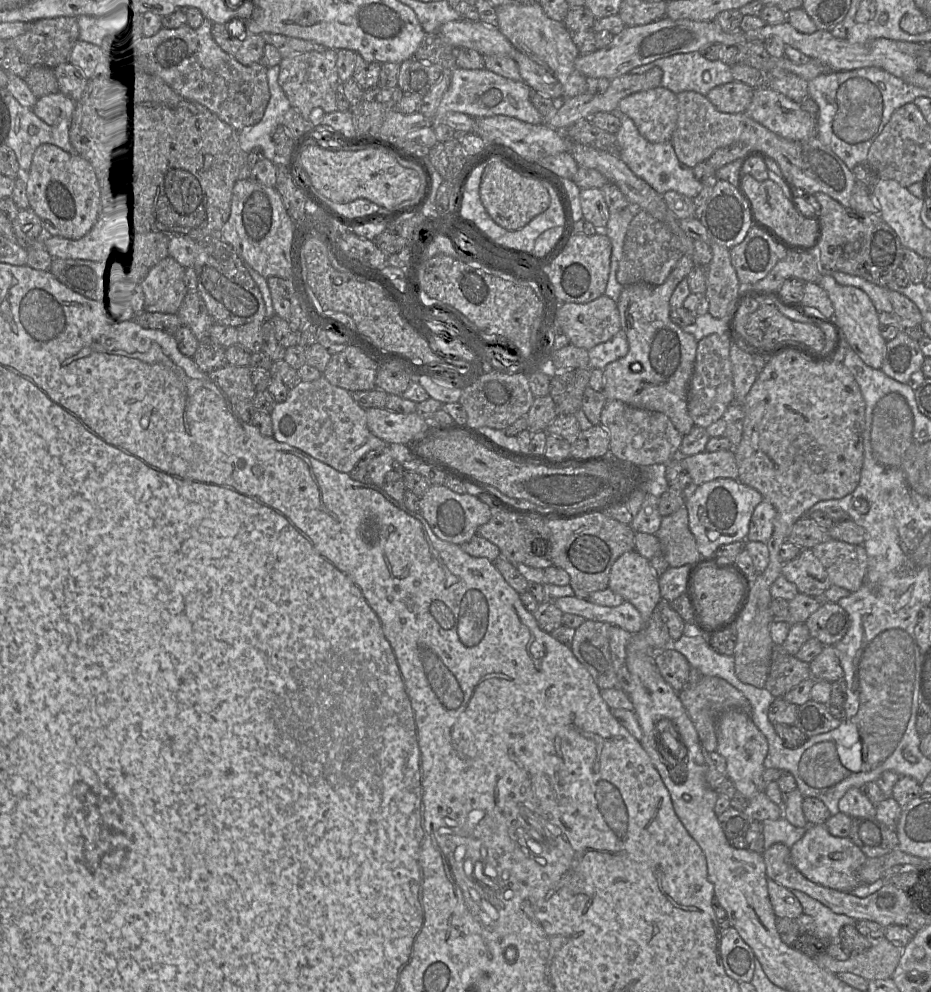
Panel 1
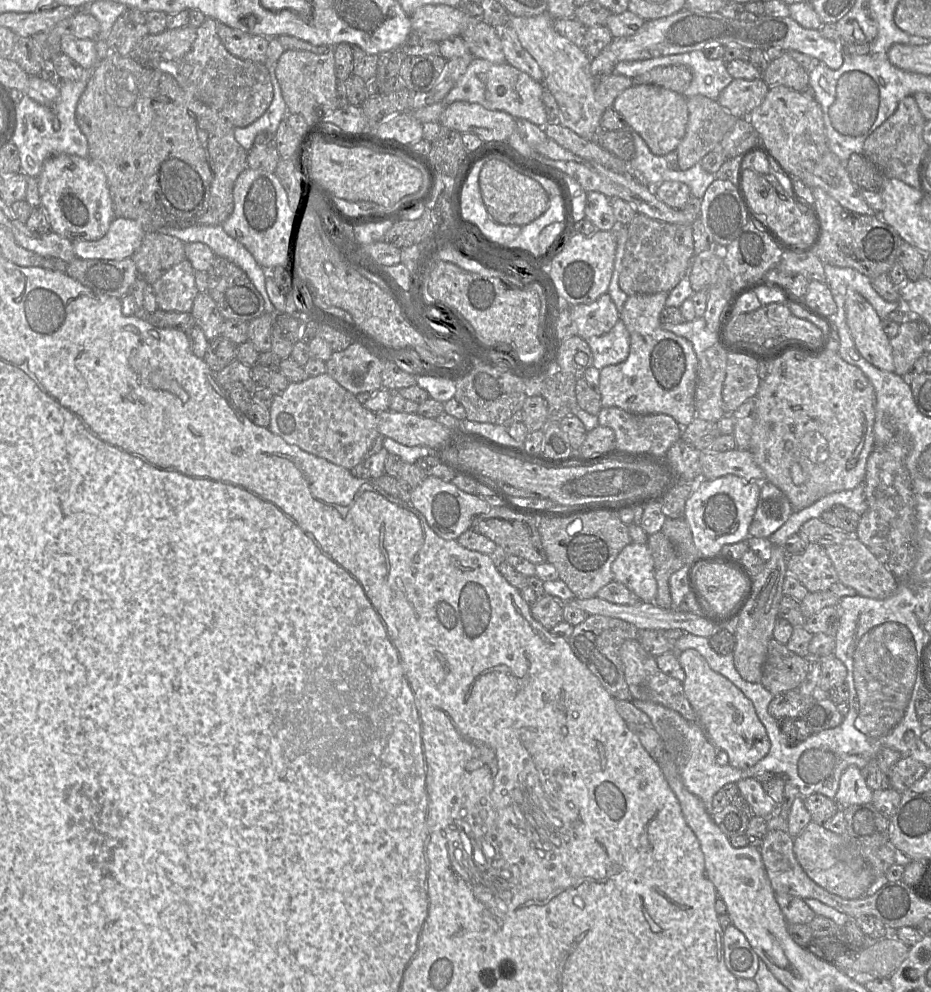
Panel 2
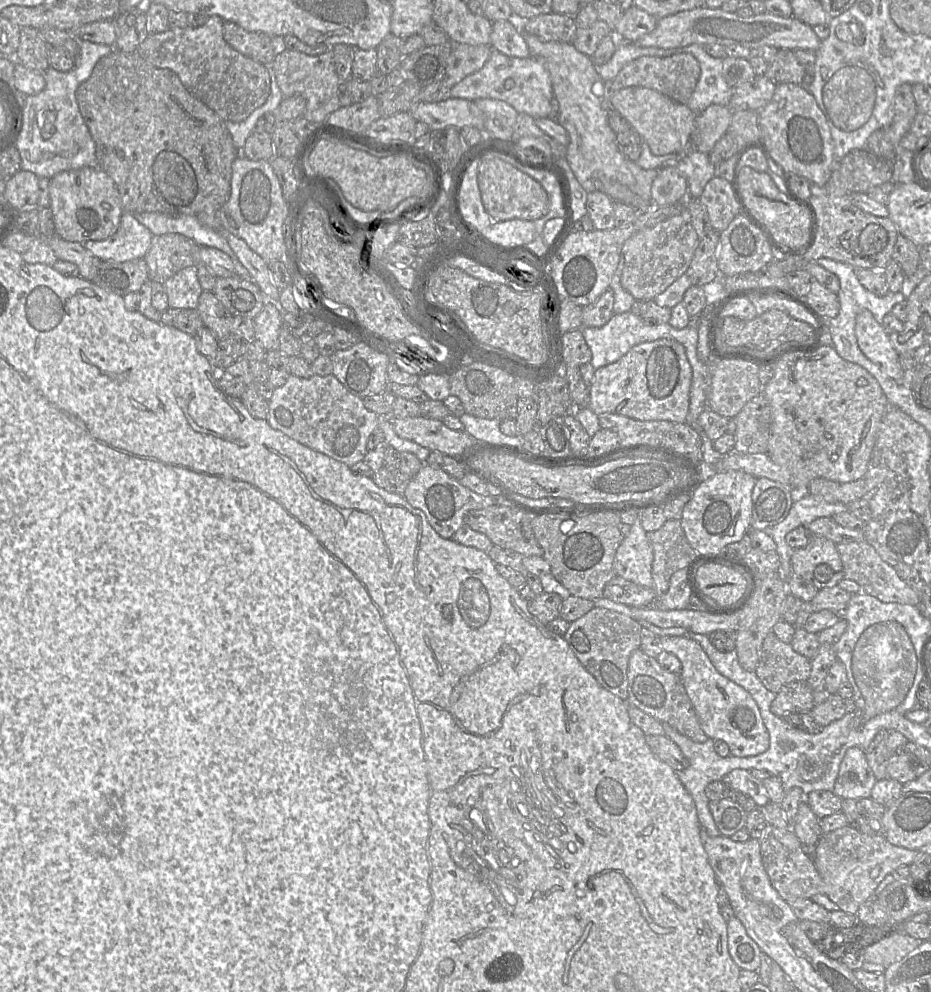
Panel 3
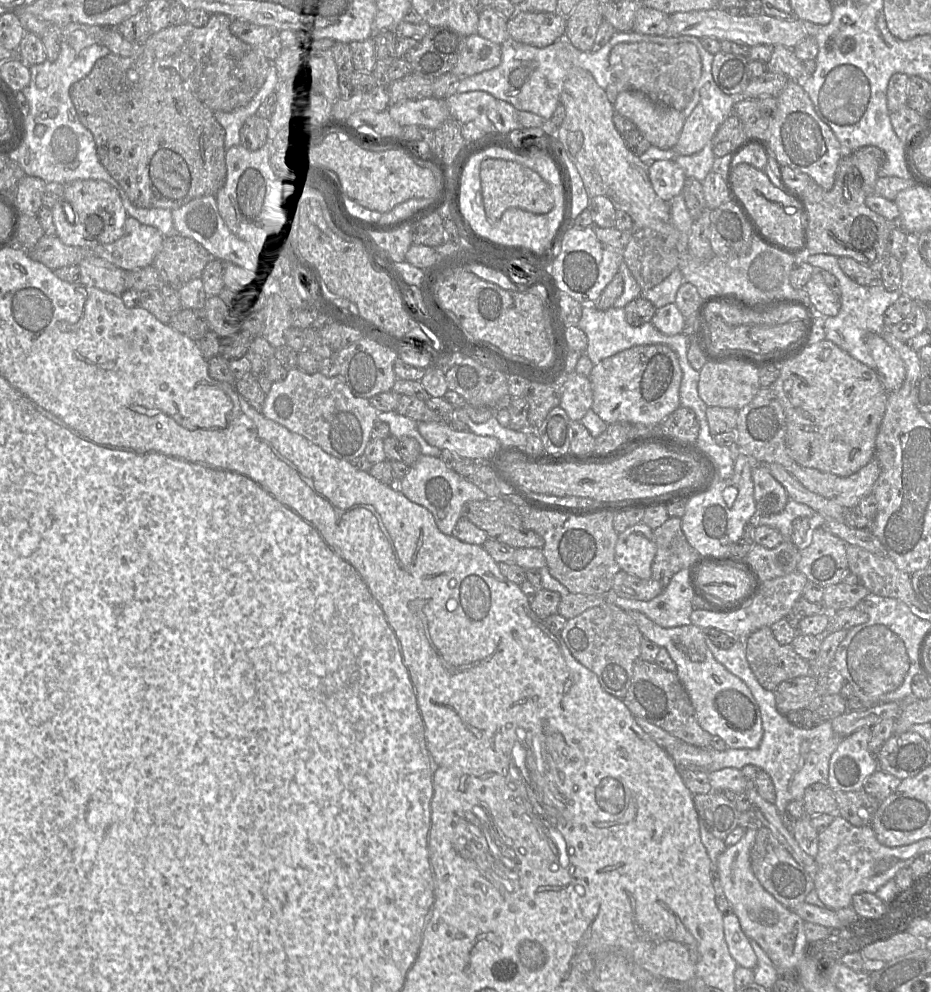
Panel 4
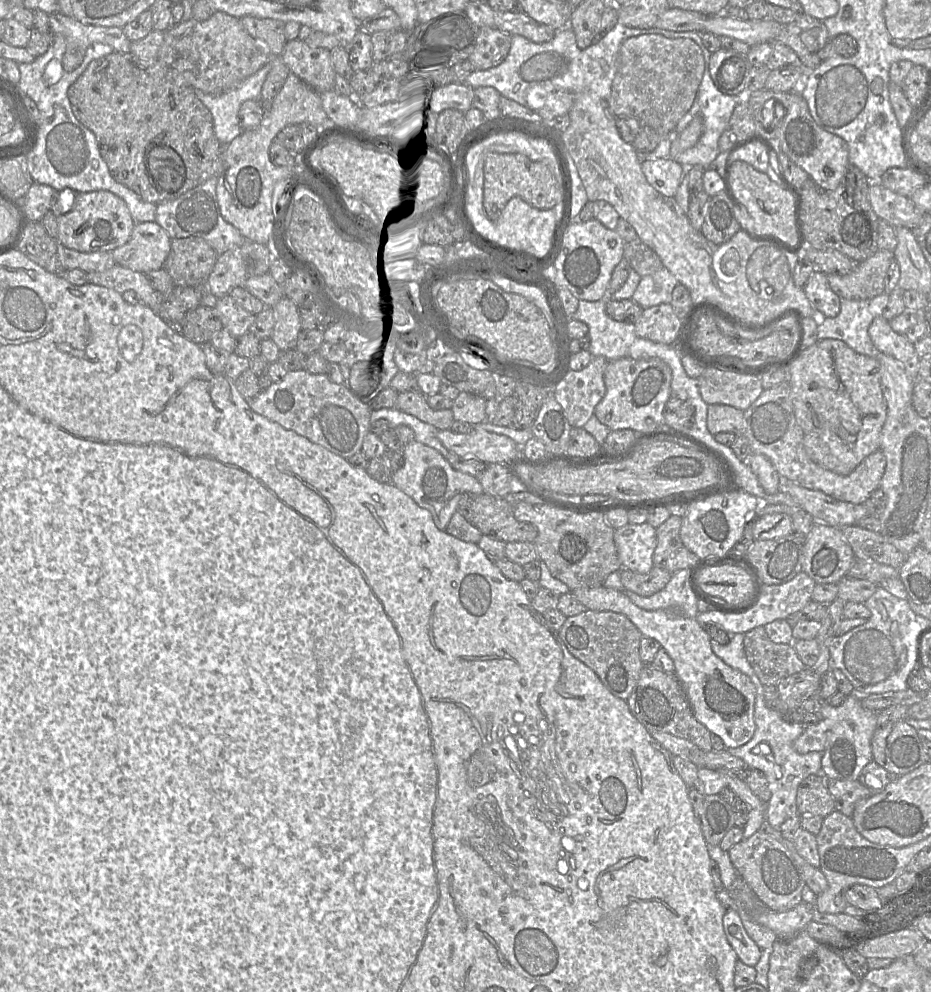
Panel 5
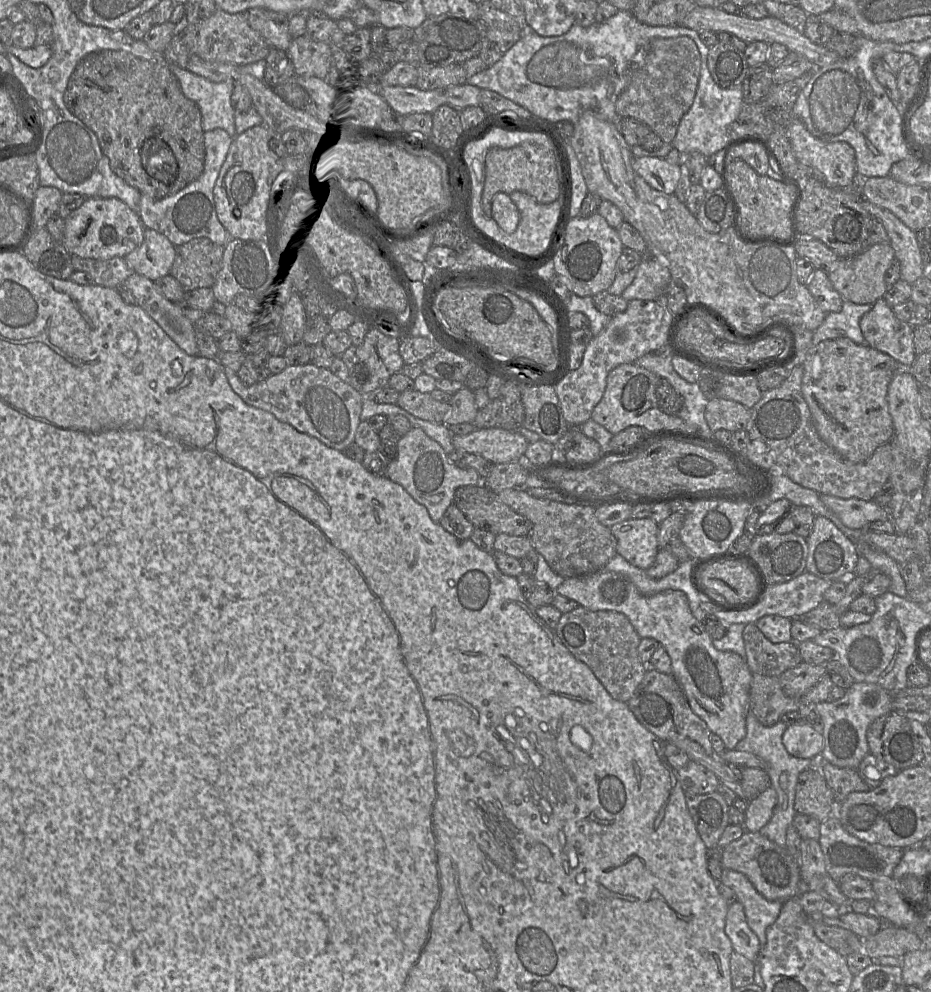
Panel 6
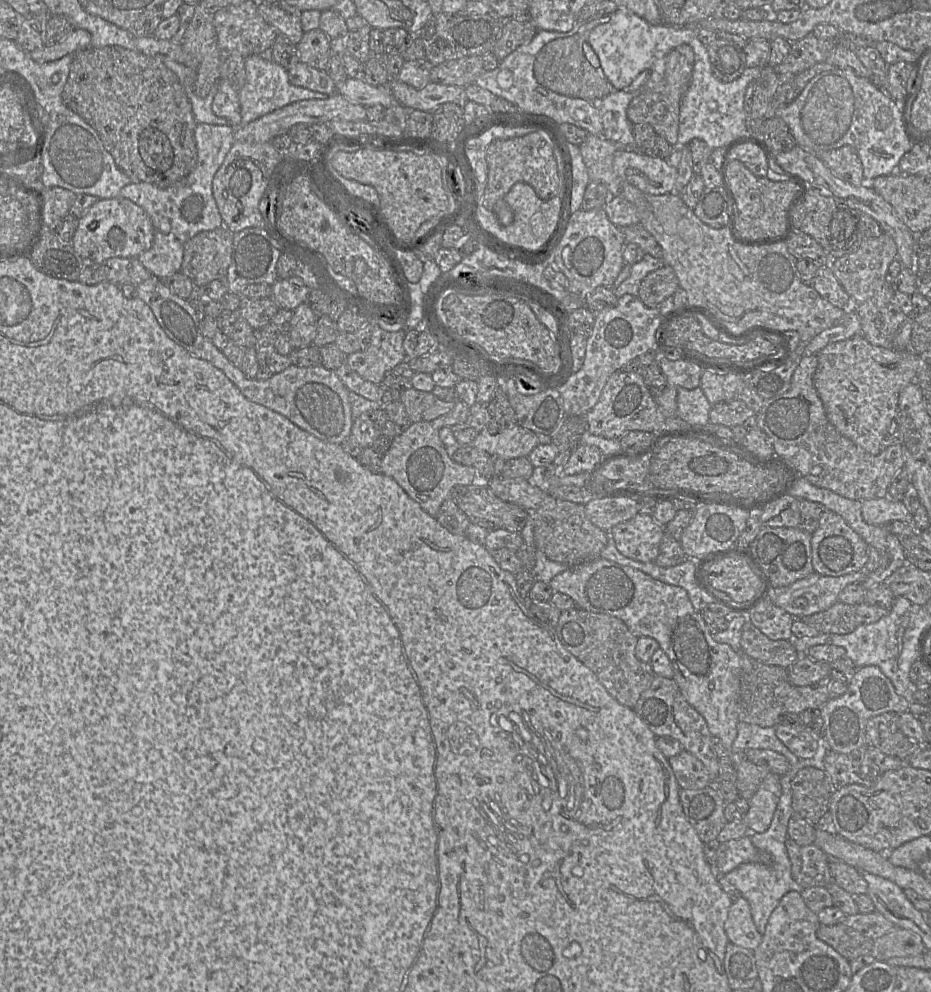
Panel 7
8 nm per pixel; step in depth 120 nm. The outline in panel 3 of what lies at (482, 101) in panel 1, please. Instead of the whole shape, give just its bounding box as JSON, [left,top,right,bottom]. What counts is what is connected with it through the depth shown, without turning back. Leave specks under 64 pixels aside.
[450,50,553,119]

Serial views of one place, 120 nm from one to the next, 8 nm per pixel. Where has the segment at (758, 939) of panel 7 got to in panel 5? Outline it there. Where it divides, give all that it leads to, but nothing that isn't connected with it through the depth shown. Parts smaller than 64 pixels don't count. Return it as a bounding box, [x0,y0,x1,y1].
[723,909,760,967]

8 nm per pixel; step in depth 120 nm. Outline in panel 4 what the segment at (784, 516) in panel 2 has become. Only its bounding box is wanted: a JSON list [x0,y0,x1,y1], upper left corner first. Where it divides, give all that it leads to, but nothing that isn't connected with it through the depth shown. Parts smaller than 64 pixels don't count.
[752,464,789,516]

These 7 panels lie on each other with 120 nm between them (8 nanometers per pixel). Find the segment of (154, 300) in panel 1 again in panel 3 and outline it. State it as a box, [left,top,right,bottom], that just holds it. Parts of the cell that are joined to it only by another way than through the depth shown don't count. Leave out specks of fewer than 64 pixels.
[163,267,203,309]

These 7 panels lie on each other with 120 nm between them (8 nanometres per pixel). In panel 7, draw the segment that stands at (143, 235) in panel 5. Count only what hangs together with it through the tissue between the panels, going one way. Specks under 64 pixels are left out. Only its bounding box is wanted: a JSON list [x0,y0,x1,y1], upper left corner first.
[137,231,183,279]

